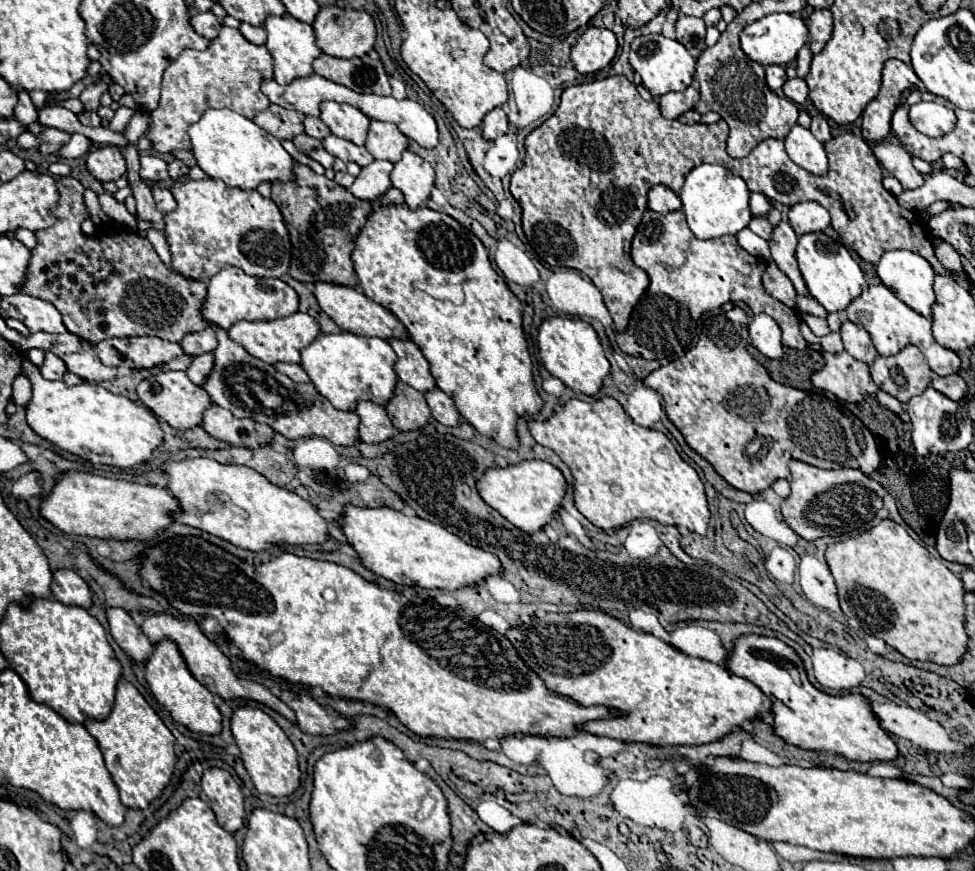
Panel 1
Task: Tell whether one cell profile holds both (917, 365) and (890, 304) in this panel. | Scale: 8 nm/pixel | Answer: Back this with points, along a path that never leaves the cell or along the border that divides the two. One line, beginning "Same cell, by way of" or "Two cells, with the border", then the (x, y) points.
Two cells, with the border (879, 354), (892, 356), (905, 349), (908, 345), (916, 346), (926, 356), (932, 372)

